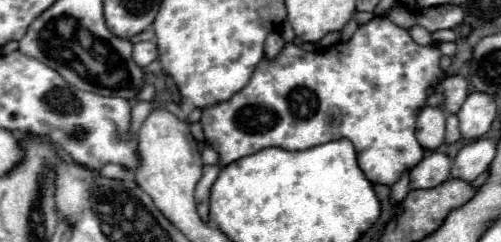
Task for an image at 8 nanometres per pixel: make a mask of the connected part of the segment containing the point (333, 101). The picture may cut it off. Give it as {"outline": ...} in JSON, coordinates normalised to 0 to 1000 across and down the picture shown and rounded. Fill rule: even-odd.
{"outline":[[[749,66],[733,99],[721,99],[701,149],[701,174],[685,174],[653,207],[613,215],[573,174],[569,207],[561,207],[553,240],[525,240],[513,264],[509,314],[497,331],[489,372],[457,405],[457,421],[437,421],[433,438],[405,455],[401,521],[409,579],[437,628],[437,678],[449,686],[537,603],[609,620],[657,579],[693,570],[709,603],[717,694],[729,736],[741,760],[780,769],[808,702],[824,694],[844,653],[844,612],[828,570],[828,496],[848,438],[856,364],[888,322],[876,240],[880,215],[868,182],[828,182],[808,116],[788,107],[768,66]]]}

